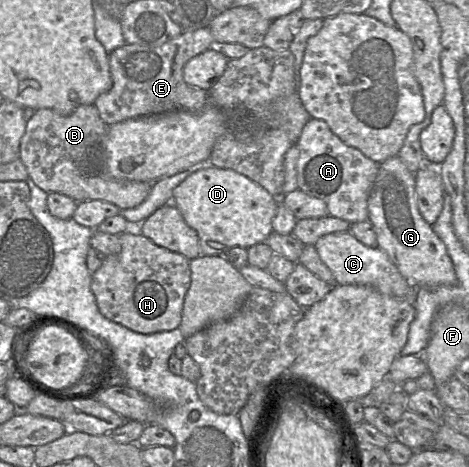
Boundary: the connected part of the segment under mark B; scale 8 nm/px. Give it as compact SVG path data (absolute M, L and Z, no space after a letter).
M94 104L80 105L69 115L61 115L48 108L35 110L31 119L26 122L26 129L20 141L20 159L26 167L29 177L47 193L61 193L76 202L102 200L116 205L120 210L134 208L147 198L152 183L114 179L108 176L104 169L102 151L107 129L108 125L100 118Z

